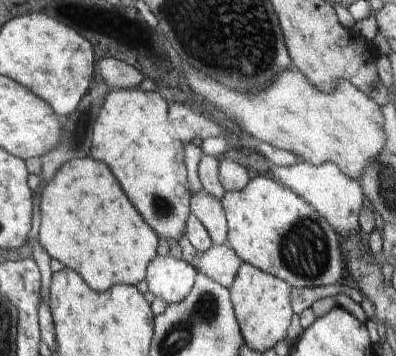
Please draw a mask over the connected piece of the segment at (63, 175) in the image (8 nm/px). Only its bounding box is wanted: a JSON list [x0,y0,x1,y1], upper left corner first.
[35,155,158,293]

